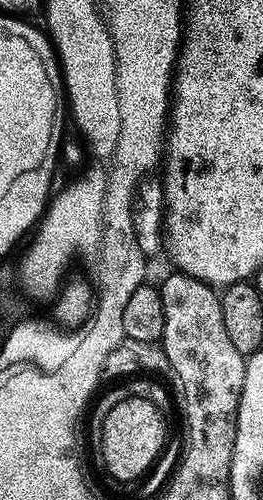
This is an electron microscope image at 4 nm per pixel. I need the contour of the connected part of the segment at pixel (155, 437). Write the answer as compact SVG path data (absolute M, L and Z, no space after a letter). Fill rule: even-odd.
M126 396L100 421L102 428L102 464L114 480L138 480L154 464L166 444L166 420L163 409L144 398Z

